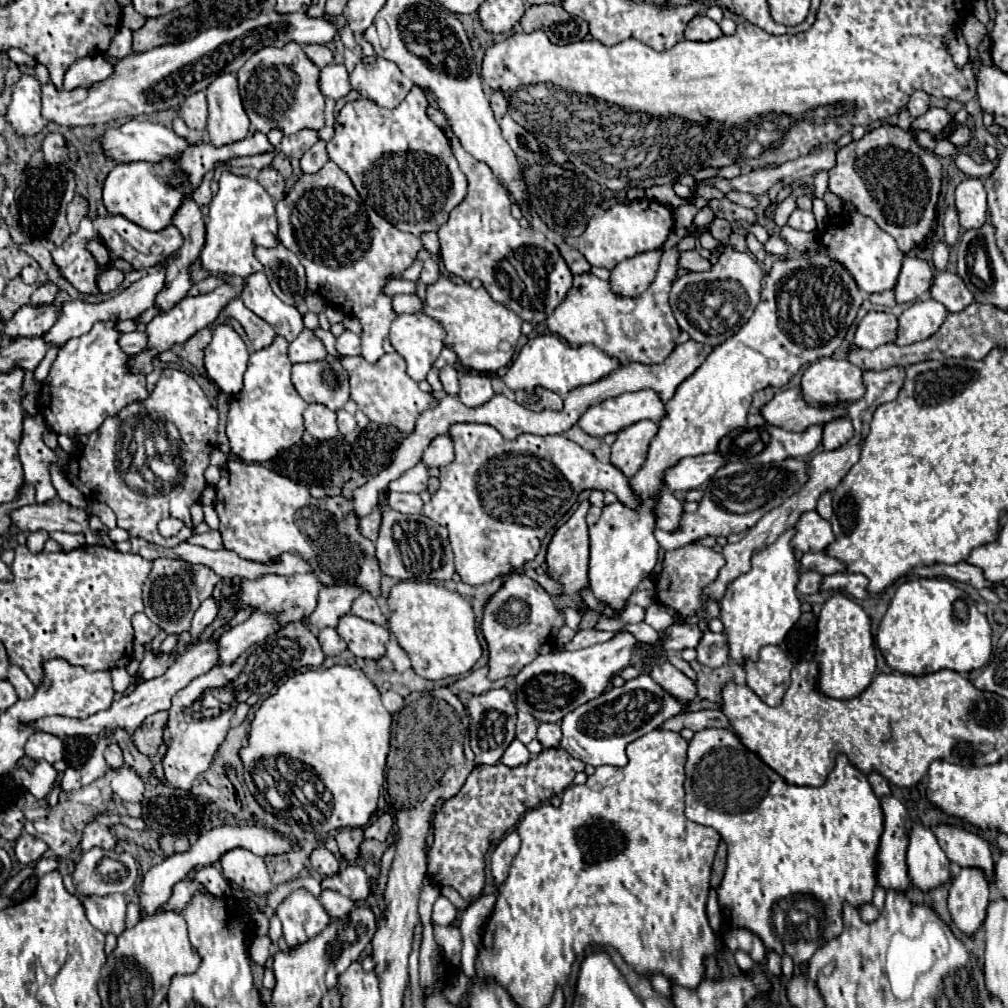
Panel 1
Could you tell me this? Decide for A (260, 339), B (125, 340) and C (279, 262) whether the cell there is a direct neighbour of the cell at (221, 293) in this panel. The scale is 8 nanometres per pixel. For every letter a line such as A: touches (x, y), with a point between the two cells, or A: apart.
A: touches (222, 309)
B: touches (144, 347)
C: apart

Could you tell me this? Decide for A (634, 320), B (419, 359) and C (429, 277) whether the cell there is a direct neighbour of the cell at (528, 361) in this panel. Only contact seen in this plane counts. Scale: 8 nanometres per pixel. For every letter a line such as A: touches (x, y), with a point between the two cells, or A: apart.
A: touches (587, 343)
B: apart
C: apart

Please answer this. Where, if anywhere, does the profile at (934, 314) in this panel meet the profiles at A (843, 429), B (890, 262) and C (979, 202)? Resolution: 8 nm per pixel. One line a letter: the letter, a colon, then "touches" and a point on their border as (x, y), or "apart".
A: apart
B: apart
C: apart

